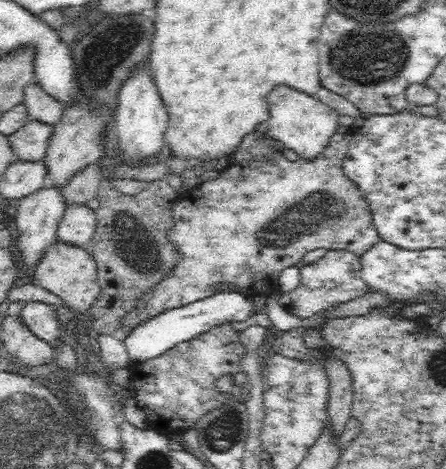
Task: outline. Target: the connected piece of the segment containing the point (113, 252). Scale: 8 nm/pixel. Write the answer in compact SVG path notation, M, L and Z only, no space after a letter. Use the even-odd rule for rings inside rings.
M100 179L96 193L100 207L95 210L96 231L92 239L84 246L85 250L96 260L97 282L101 285L98 299L92 305L89 317L90 325L100 334L120 335L120 319L126 317L132 309L136 309L136 299L142 297L148 289L158 285L170 269L180 261L180 250L168 240L168 229L172 226L172 207L178 199L178 194L166 180L151 181L136 195L126 195L118 191L111 179Z

